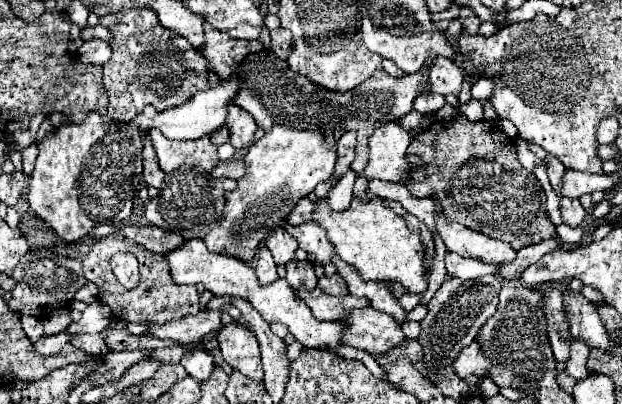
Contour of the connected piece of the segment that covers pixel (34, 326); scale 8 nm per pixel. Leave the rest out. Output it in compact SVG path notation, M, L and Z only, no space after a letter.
M21 316L21 324L23 324L23 330L27 334L27 338L31 342L37 342L41 336L43 336L43 322L37 320L37 318L29 318L29 316Z

